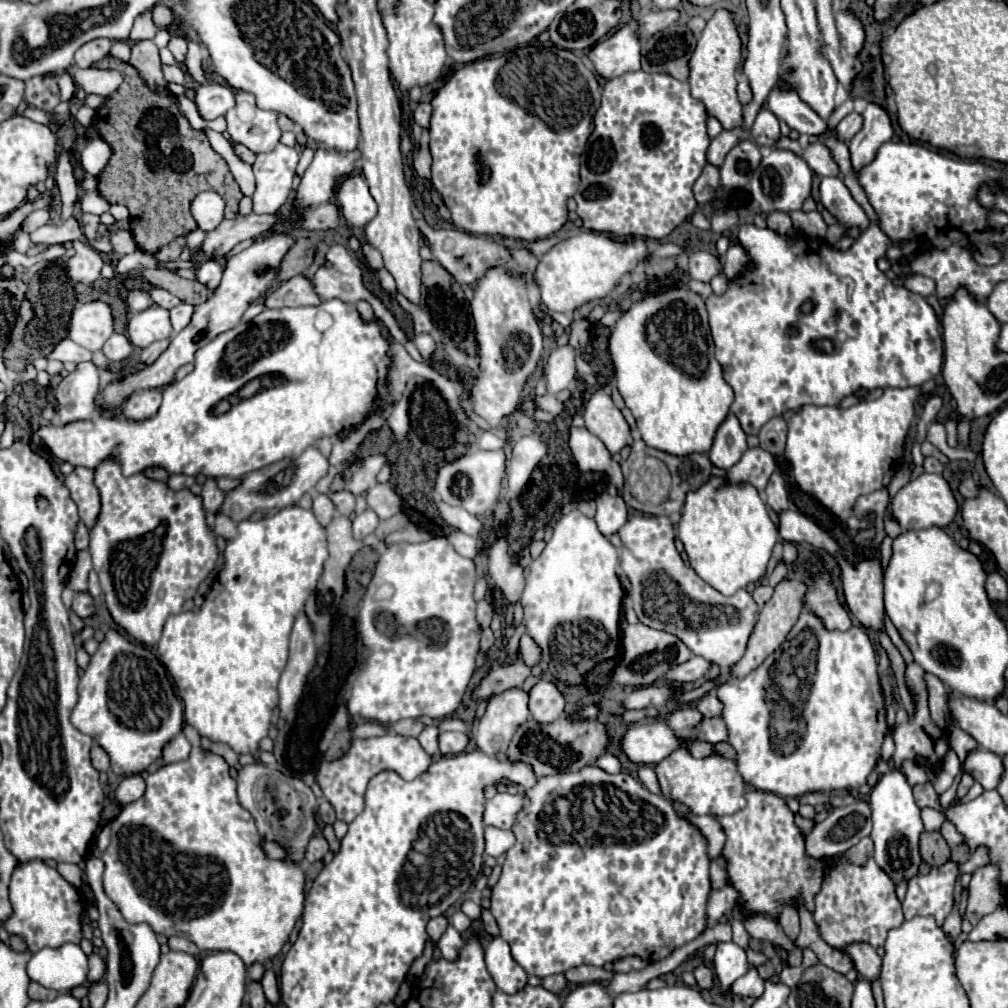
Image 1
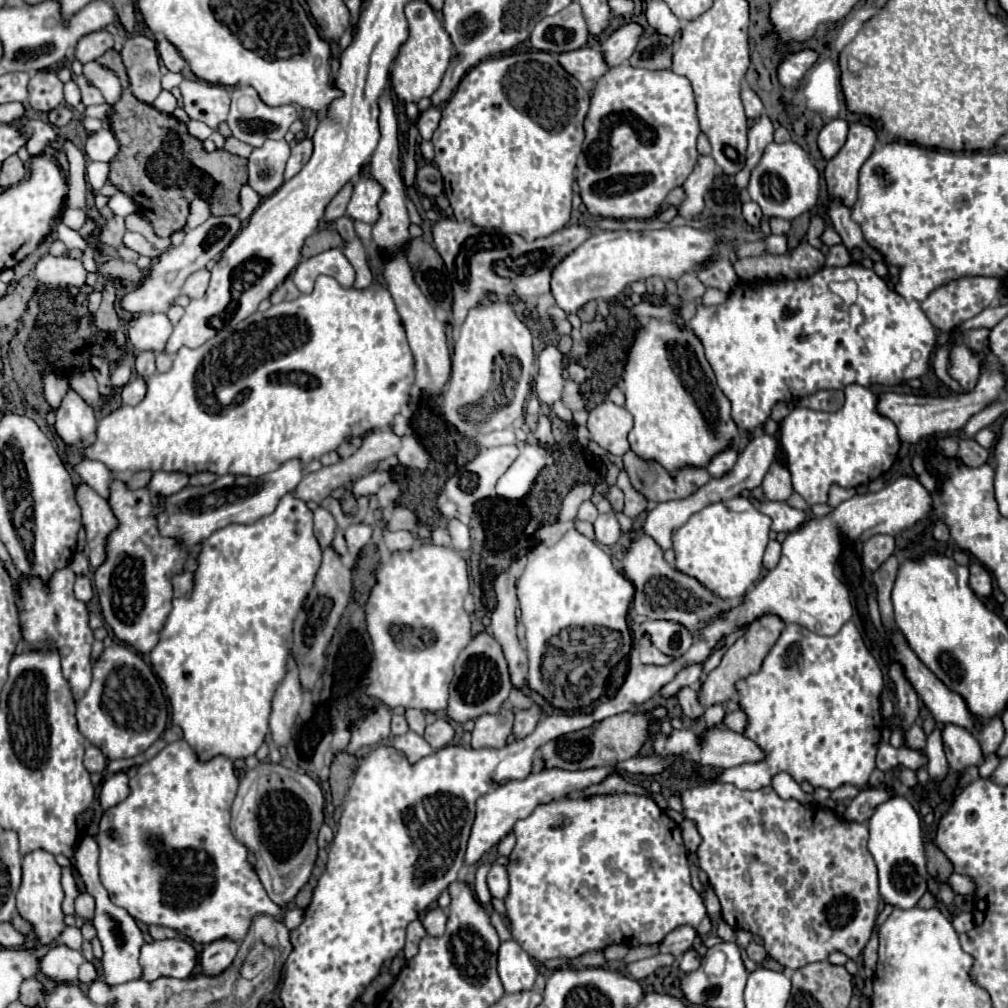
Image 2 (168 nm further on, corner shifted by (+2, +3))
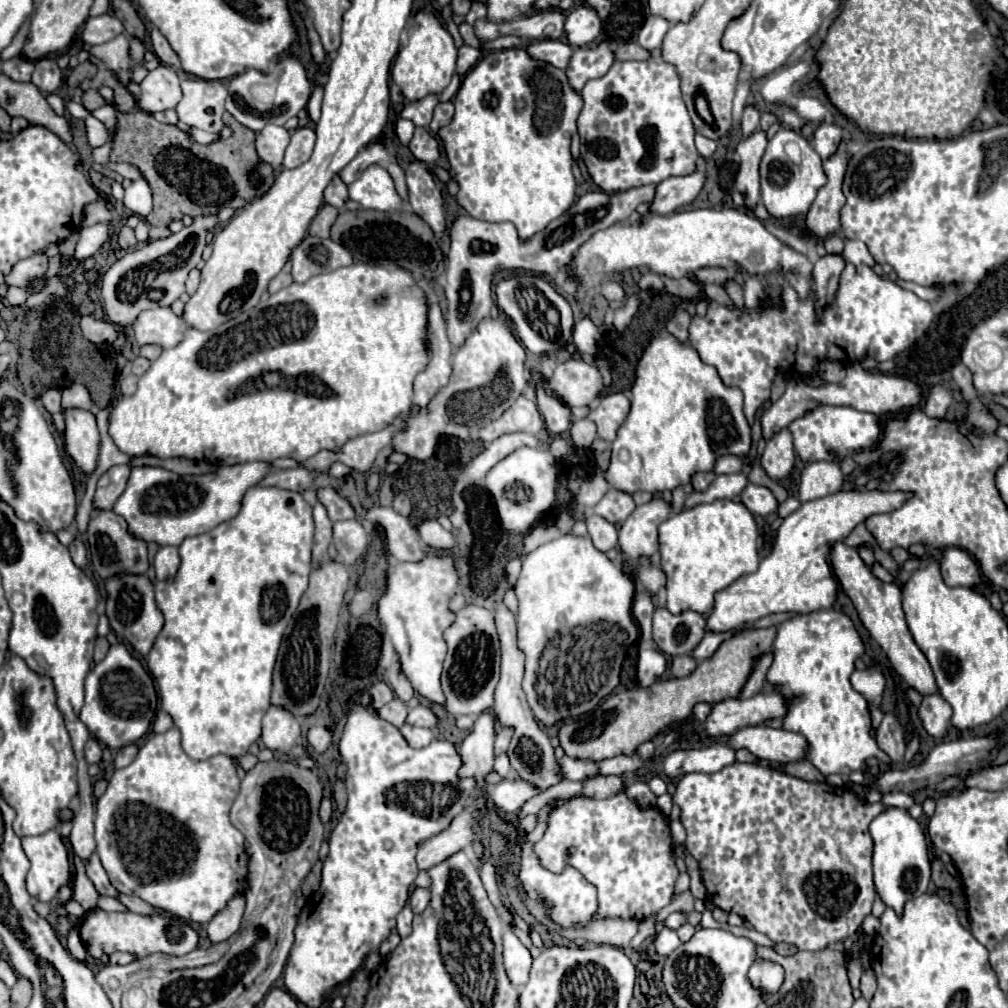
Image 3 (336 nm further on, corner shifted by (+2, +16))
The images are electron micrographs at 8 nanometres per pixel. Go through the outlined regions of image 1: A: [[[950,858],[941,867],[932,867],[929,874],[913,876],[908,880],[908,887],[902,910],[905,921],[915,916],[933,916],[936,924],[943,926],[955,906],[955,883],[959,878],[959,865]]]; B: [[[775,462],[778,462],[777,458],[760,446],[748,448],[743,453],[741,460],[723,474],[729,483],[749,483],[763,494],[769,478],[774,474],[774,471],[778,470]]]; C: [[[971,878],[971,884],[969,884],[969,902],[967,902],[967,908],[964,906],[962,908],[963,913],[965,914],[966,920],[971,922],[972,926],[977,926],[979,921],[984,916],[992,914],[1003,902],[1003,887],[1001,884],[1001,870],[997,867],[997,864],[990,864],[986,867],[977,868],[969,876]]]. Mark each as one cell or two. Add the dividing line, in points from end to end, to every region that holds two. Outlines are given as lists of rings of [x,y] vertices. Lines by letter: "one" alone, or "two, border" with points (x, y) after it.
A: one
B: one
C: one

